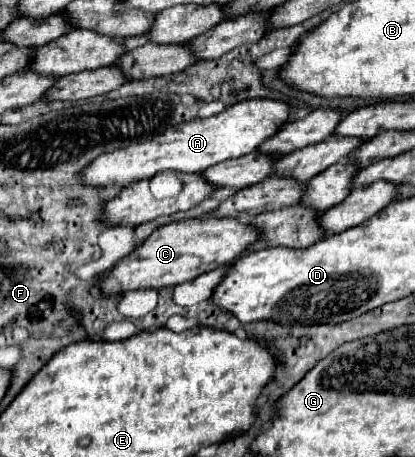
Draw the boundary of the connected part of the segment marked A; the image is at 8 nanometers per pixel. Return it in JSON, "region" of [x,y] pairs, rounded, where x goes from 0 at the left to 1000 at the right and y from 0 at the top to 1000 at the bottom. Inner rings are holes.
{"region":[[[643,214],[571,223],[508,258],[489,258],[489,263],[470,258],[470,263],[427,271],[417,280],[402,280],[398,289],[369,298],[354,311],[311,315],[301,324],[282,324],[277,333],[234,341],[190,376],[195,403],[224,407],[224,411],[258,411],[277,403],[277,407],[306,411],[335,394],[369,389],[388,372],[484,381],[494,368],[513,359],[614,333],[619,315],[639,311],[658,289],[667,289],[667,280],[677,280],[677,271],[687,271],[692,249],[696,249],[692,228],[643,219]]]}

